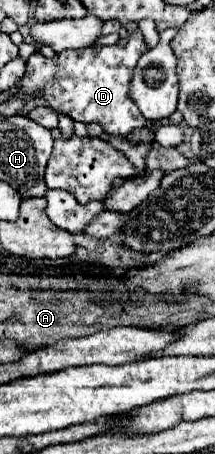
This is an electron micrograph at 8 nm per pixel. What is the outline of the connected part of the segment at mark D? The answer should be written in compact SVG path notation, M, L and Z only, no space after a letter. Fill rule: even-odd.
M140 31L132 33L128 39L120 39L110 47L88 47L80 51L62 51L56 59L46 59L42 53L34 53L26 61L26 75L22 79L24 93L42 93L48 105L70 115L74 121L100 123L104 131L114 137L124 137L132 129L146 127L146 119L140 117L136 105L128 97L128 81L136 61L148 47ZM70 79L70 83L68 83Z

